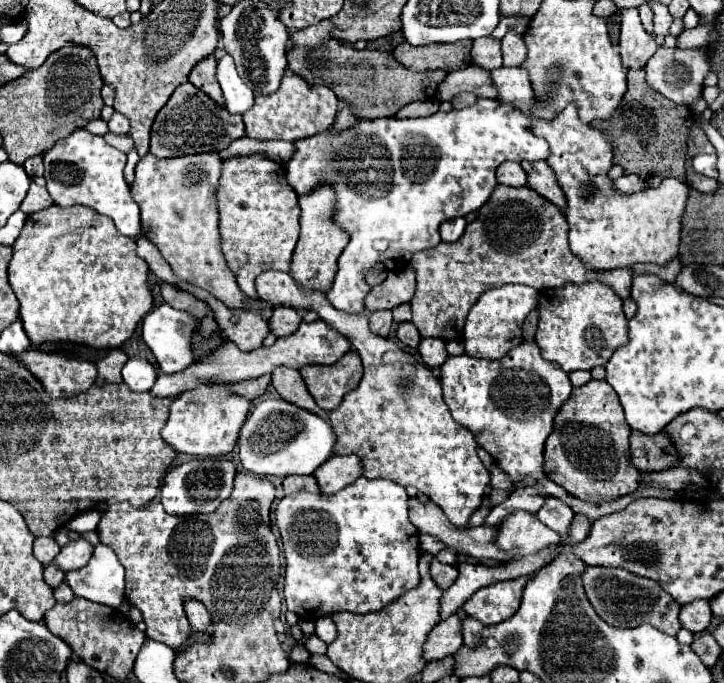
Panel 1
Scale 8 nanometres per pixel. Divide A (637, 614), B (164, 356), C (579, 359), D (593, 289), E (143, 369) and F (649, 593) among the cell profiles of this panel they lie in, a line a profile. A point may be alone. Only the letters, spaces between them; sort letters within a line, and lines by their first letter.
A F
B
C D
E

